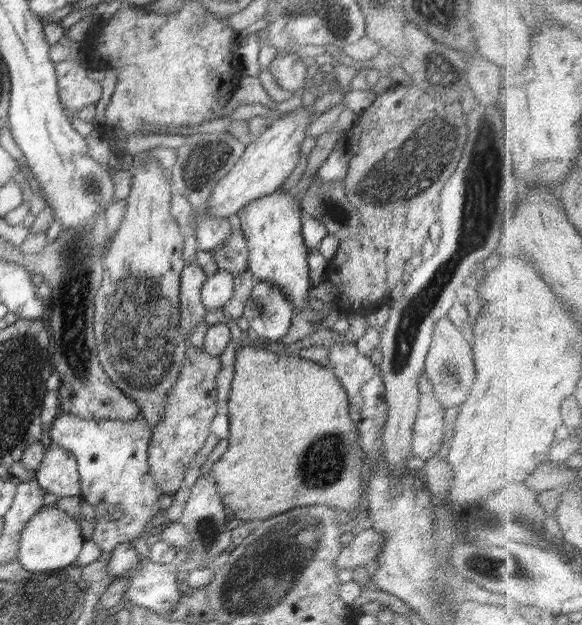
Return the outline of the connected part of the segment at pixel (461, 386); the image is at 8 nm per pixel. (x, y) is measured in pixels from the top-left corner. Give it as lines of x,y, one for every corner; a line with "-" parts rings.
439,319
435,325
435,335
431,341
430,349
424,363
424,372
438,403
445,409
461,406
469,395
469,391
475,381
473,354
463,339
461,331
453,325
449,319

